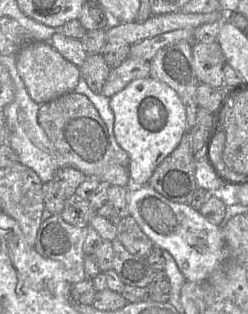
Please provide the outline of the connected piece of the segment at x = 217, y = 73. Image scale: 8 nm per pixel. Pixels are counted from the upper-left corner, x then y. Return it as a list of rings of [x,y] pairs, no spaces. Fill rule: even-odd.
[[[218,41],[193,42],[192,57],[195,73],[200,83],[214,88],[224,88],[223,67],[226,61]]]

